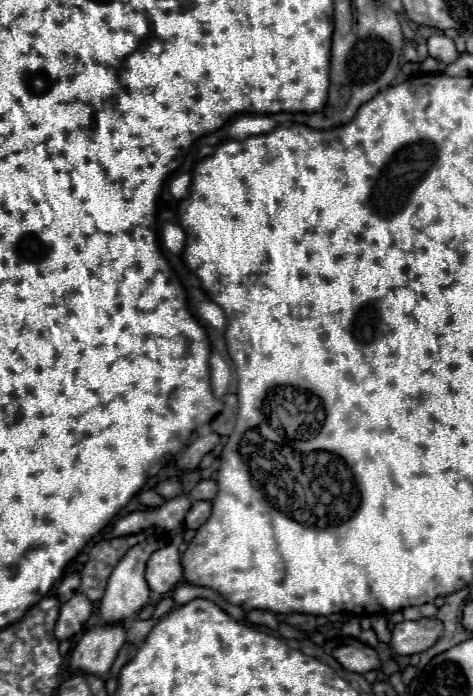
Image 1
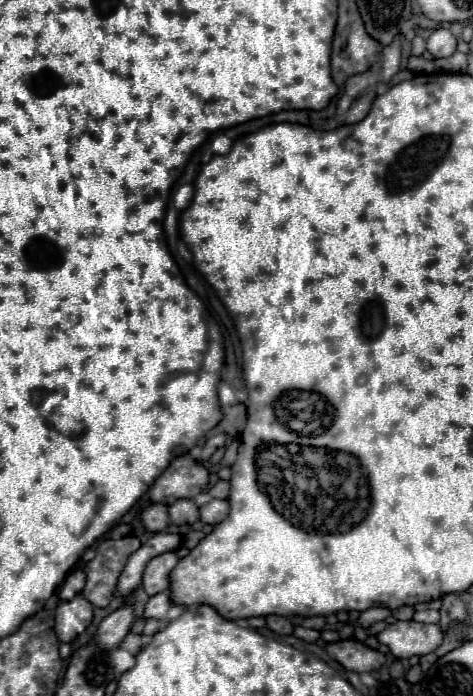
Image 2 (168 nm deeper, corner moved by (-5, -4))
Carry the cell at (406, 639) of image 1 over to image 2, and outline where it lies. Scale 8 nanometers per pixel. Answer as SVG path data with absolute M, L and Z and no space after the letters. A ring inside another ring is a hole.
M409 620L389 624L383 632L377 634L377 640L381 644L387 644L393 656L411 658L433 652L441 644L443 632L439 624L419 624L415 620Z

